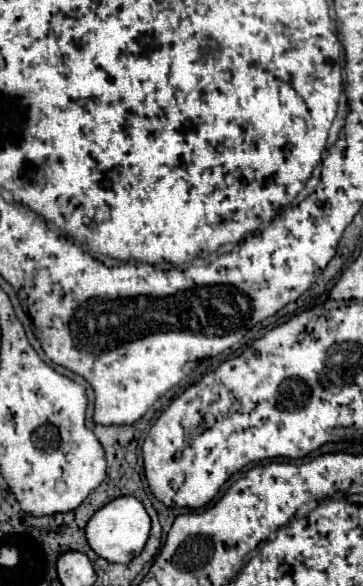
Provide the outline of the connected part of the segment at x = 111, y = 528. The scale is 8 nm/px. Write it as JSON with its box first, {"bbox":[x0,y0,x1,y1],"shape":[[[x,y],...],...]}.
{"bbox":[86,496,150,562],"shape":[[[120,496],[102,506],[86,524],[86,540],[88,546],[108,562],[128,562],[136,558],[150,534],[150,516],[146,514],[140,500],[134,496]]]}

